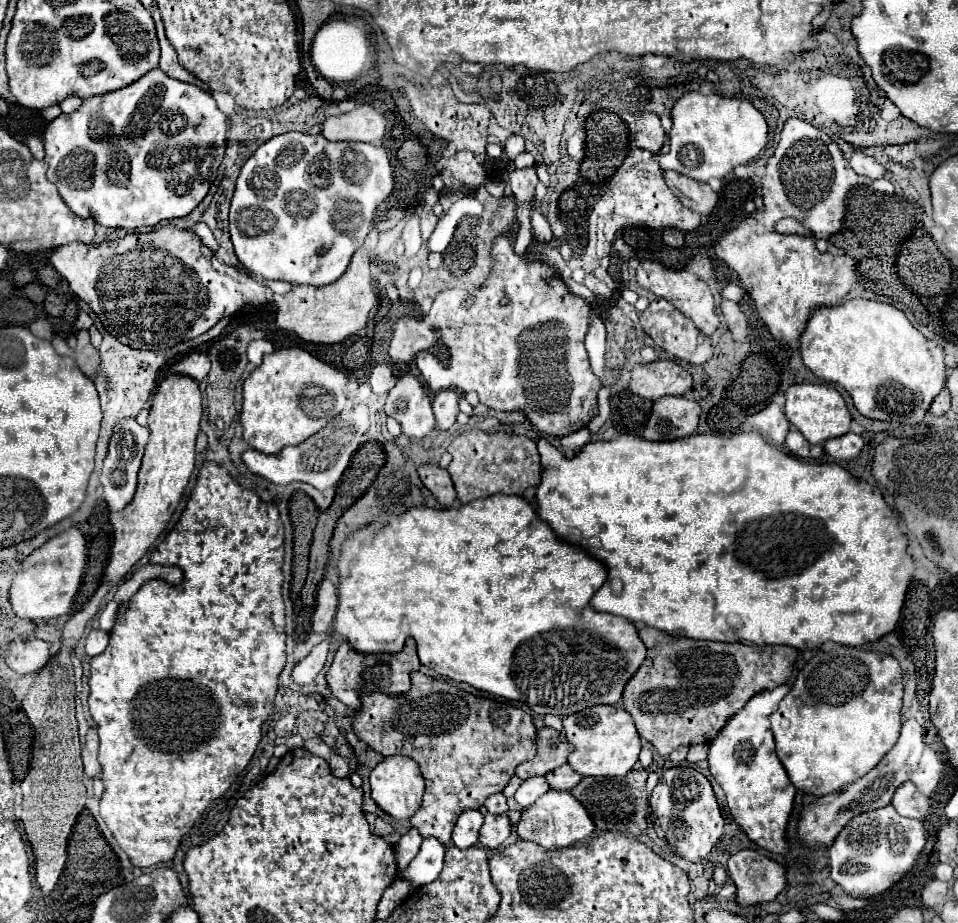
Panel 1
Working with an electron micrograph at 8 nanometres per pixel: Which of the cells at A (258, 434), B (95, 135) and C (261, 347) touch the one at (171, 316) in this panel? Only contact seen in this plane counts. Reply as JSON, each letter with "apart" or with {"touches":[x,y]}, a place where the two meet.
{"A":"apart","B":{"touches":[135,231]},"C":"apart"}

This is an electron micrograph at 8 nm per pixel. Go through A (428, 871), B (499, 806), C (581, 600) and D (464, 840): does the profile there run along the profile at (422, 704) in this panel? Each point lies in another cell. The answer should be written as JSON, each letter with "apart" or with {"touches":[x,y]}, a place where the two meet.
{"A":{"touches":[436,839]},"B":{"touches":[491,795]},"C":{"touches":[448,679]},"D":{"touches":[456,821]}}

